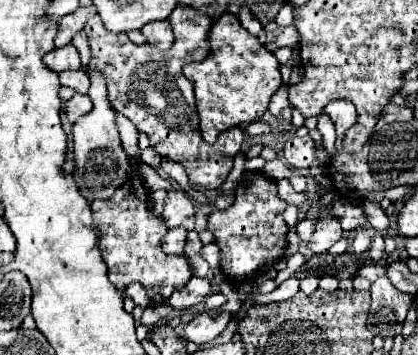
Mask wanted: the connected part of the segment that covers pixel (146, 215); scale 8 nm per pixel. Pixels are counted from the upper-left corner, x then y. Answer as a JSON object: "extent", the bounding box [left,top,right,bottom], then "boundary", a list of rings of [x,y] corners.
{"extent":[91,176,191,304],"boundary":[[[137,176],[129,178],[111,198],[107,200],[93,200],[91,208],[93,208],[93,224],[99,230],[99,250],[103,254],[103,260],[107,262],[109,268],[109,280],[123,292],[127,284],[131,282],[139,282],[145,286],[149,300],[153,304],[161,304],[167,302],[167,298],[173,294],[173,290],[181,290],[189,278],[191,278],[191,268],[187,264],[187,260],[183,256],[169,256],[161,250],[161,238],[167,230],[165,222],[161,216],[155,216],[149,208],[149,194],[147,188],[141,184],[141,180]]]}

